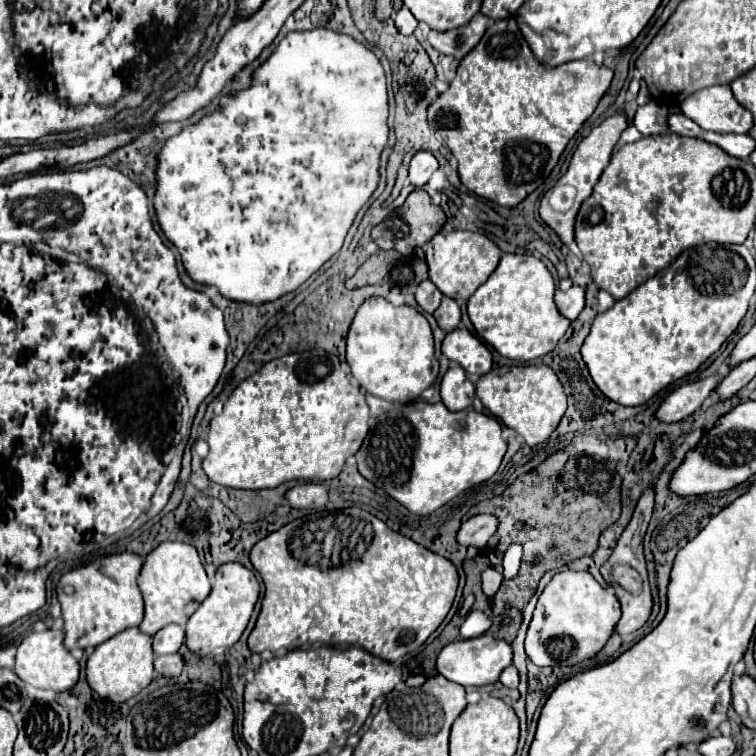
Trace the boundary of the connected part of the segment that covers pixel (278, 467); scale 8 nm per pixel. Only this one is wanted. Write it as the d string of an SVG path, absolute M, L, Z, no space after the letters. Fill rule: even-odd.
M323 349L283 355L265 363L257 373L235 387L223 405L221 415L209 423L209 453L203 471L213 483L235 489L269 489L287 481L329 481L337 477L347 461L361 447L369 433L369 407L365 395L353 387L339 367L339 359Z

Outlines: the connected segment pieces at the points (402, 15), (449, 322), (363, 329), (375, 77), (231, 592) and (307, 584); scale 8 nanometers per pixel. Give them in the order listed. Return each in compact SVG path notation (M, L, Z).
M403 7L401 11L395 13L395 25L403 35L411 35L417 27L417 19L413 17L413 13L407 7Z
M443 297L441 299L441 305L437 307L437 311L433 313L433 317L435 317L435 321L437 321L437 325L443 329L443 331L453 331L457 325L459 325L459 321L461 321L461 309L459 309L459 305L453 301L453 299L449 299L449 297Z
M369 297L355 313L347 333L347 363L367 393L385 401L409 403L437 377L439 361L433 355L433 335L427 319L413 307L395 307L383 297Z
M313 29L313 31L293 31L289 33L273 55L253 73L253 85L245 91L239 91L231 97L221 99L221 109L203 117L199 123L185 127L179 135L171 137L159 153L157 165L157 193L155 193L155 211L159 225L165 237L179 249L183 267L189 277L197 283L215 285L227 299L245 301L261 305L265 301L275 301L277 297L295 291L303 281L307 281L325 261L329 261L345 241L345 235L357 215L365 205L379 183L379 155L387 143L387 87L385 71L369 49L357 43L349 35L333 33L331 29Z
M241 563L221 565L215 573L215 583L211 587L211 593L187 621L185 645L189 647L189 651L203 657L215 649L227 649L235 645L249 623L257 599L259 599L259 581L253 571L243 567Z
M357 507L315 511L283 525L279 531L255 543L251 563L265 583L263 607L249 635L249 649L253 653L263 653L265 649L275 653L277 649L295 649L323 641L357 645L383 661L397 661L421 647L441 625L459 585L457 569L449 559L391 531L375 515Z

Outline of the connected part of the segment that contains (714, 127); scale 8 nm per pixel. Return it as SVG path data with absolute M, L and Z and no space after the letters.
M715 85L688 96L681 104L683 114L705 131L747 133L753 125L751 113L737 103L729 85Z

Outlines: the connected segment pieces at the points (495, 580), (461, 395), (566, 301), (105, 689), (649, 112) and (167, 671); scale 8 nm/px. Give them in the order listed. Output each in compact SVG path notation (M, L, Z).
M493 567L485 569L483 575L481 575L481 589L483 589L483 593L485 593L487 597L493 597L493 595L497 593L499 585L501 585L501 579L503 579L503 575L497 573Z
M459 365L449 367L441 381L441 401L449 411L461 411L471 407L475 399L475 385L467 379Z
M573 285L567 291L557 289L555 291L555 305L563 317L567 317L569 321L575 321L579 317L581 309L585 307L585 291L579 285Z
M137 627L125 629L115 637L111 637L109 641L95 647L95 651L89 655L87 667L85 667L87 683L103 699L127 701L151 683L153 659L155 655L151 649L151 637L141 633Z
M649 101L647 105L641 105L633 117L633 125L643 133L643 135L657 135L657 133L667 133L667 105L661 105L659 101Z
M179 653L173 655L161 655L155 659L155 671L163 677L175 677L183 671L183 657Z

